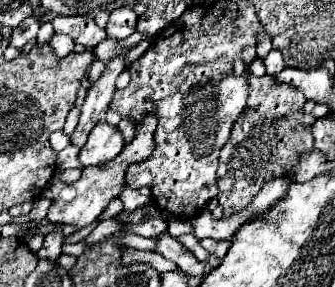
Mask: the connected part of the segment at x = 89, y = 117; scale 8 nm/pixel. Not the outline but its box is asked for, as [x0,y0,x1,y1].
[72,58,126,148]

